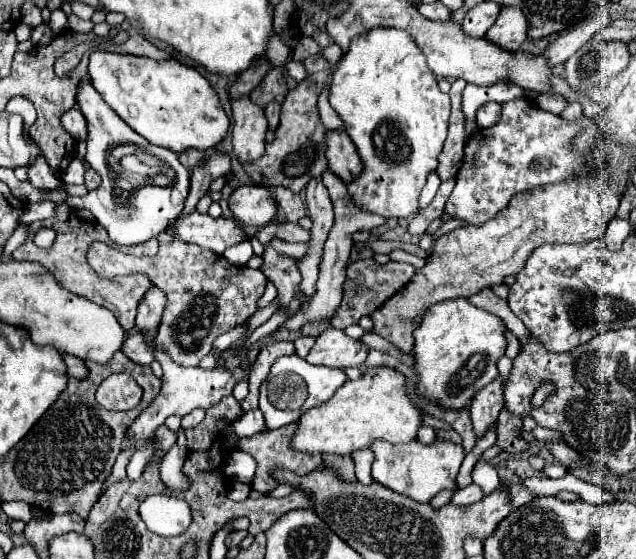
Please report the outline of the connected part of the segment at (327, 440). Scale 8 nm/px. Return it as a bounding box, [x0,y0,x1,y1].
[291,365,423,455]

